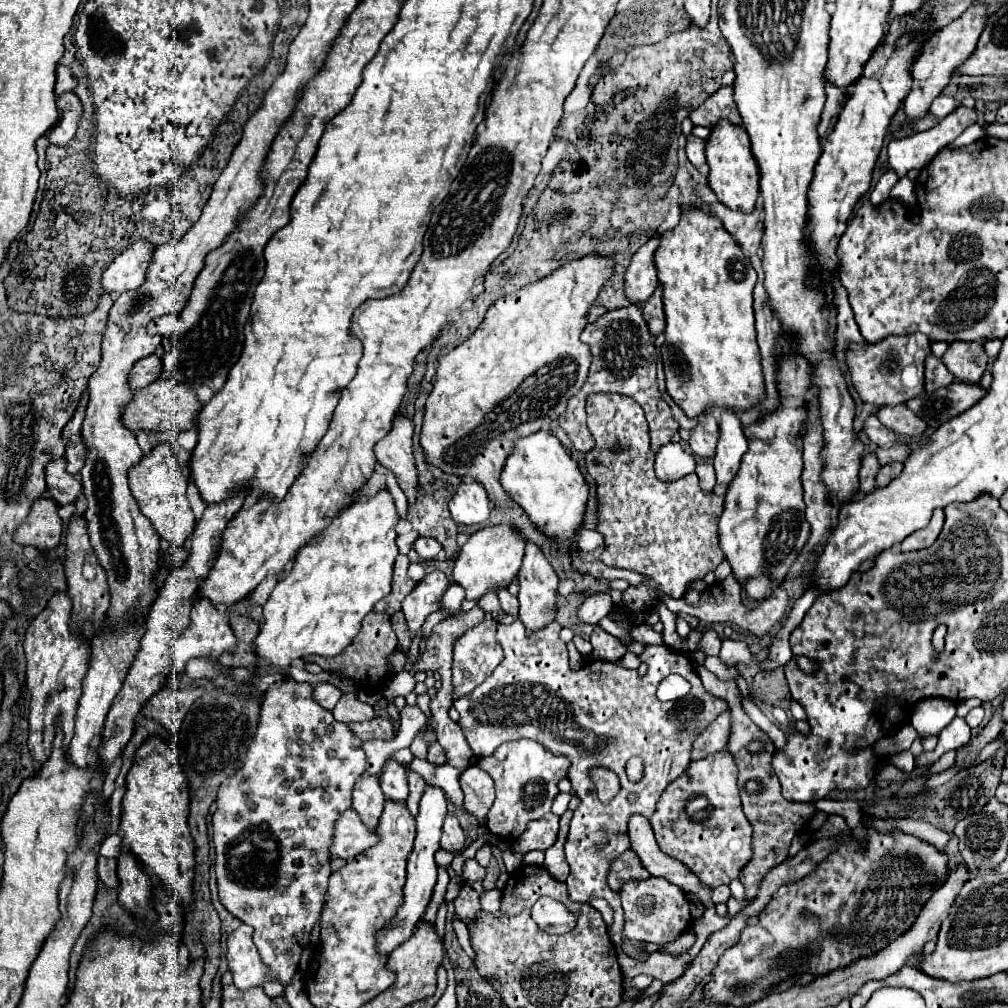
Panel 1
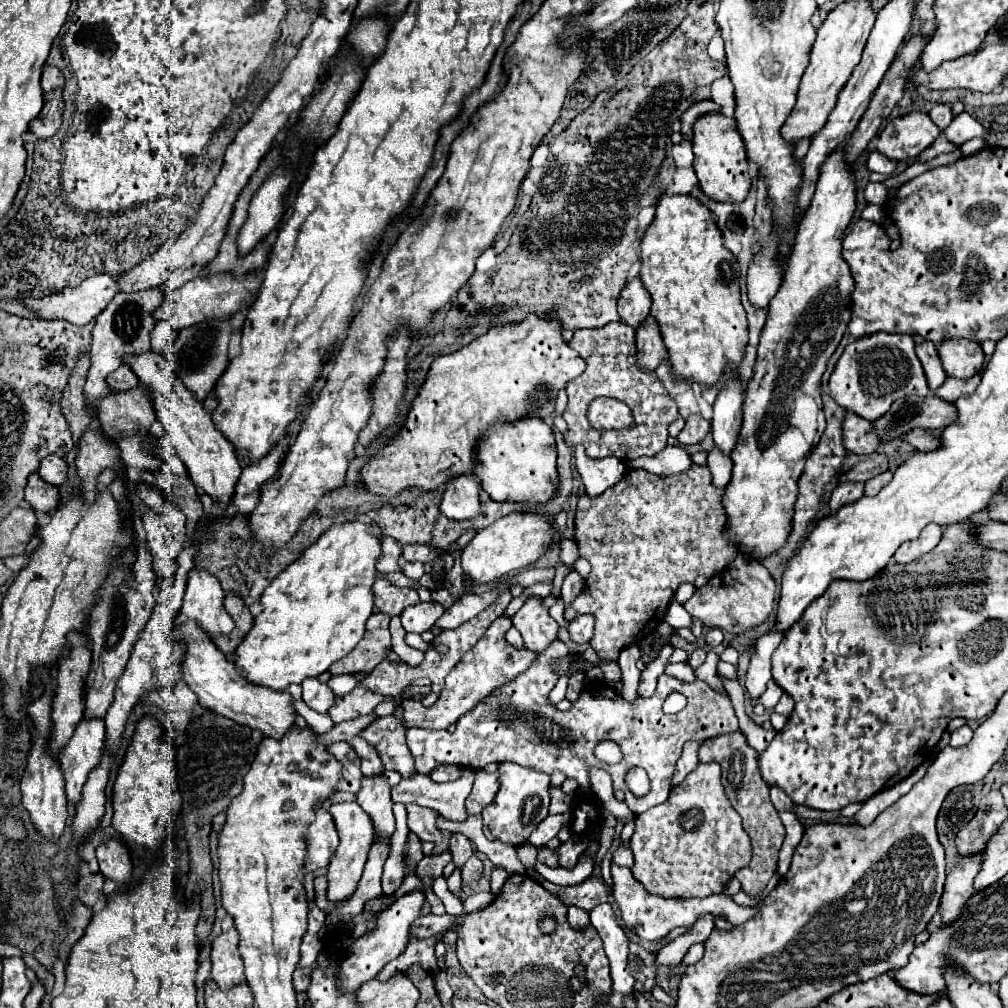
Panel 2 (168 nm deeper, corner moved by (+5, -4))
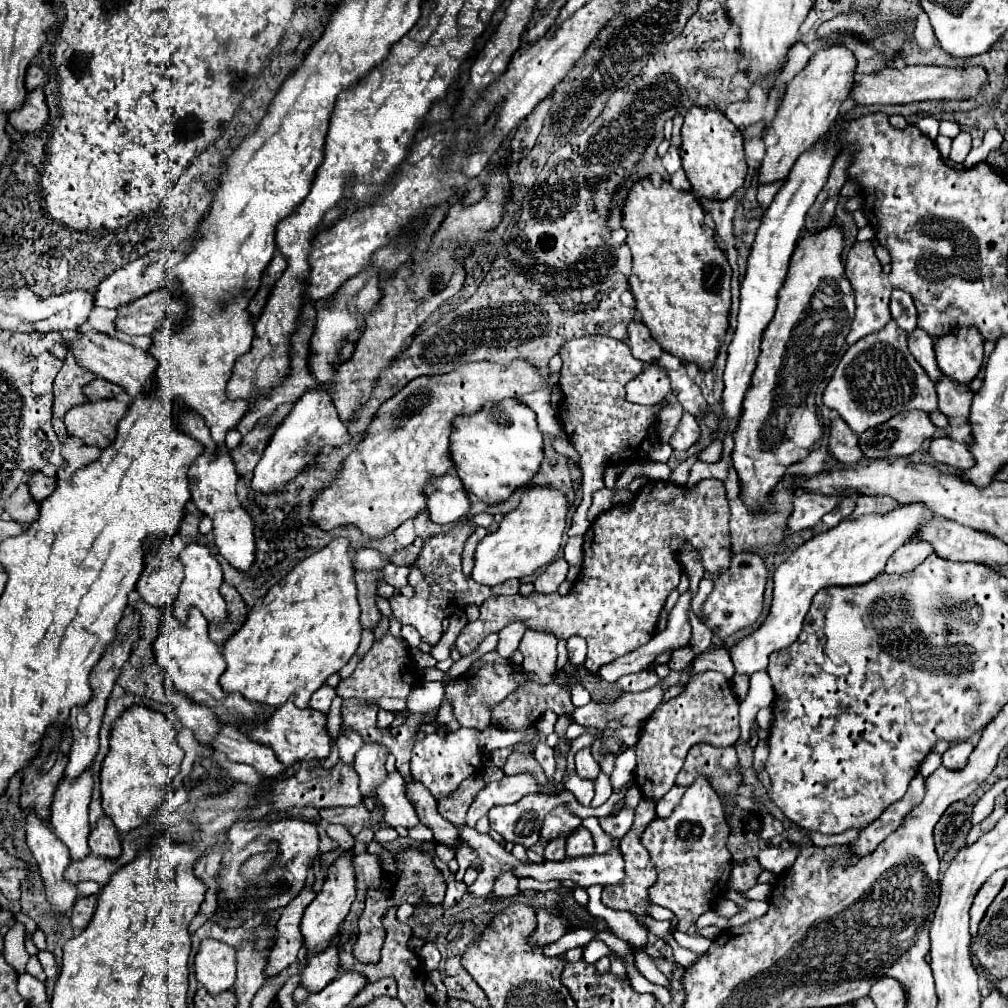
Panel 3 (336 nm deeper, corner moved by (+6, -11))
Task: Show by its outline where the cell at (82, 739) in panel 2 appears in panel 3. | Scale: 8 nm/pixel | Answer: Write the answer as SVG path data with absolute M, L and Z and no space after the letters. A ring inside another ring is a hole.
M87 768L79 778L69 782L67 778L61 778L55 790L55 798L51 804L51 826L55 834L67 844L71 852L71 860L81 860L89 854L87 838L89 838L89 802L93 794L93 770Z

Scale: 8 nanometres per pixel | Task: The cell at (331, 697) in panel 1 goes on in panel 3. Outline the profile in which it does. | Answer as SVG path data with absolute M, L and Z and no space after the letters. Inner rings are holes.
M321 686L321 688L311 696L309 706L311 706L313 710L319 710L319 712L327 714L333 698L335 698L335 690L333 690L331 686Z

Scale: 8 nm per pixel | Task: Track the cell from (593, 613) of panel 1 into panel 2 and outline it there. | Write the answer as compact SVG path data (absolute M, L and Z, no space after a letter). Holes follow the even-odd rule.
M582 615L568 625L568 633L574 643L588 643L592 639L592 631L594 631L594 617L592 615Z

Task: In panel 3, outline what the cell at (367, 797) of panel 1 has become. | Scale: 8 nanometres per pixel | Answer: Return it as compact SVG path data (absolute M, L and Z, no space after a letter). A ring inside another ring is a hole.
M353 848L343 852L327 870L327 878L325 884L321 888L321 892L315 896L315 900L307 906L303 920L301 920L301 934L305 938L307 950L315 950L321 952L329 946L329 940L339 932L339 924L345 920L345 916L349 914L349 908L355 900L355 868L353 868L353 858L355 852Z

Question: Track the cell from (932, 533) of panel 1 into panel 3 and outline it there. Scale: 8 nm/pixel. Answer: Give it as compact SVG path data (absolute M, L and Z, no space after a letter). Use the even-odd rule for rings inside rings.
M911 540L909 546L901 546L887 562L885 572L889 574L905 574L911 572L915 566L919 566L929 554L933 552L933 546L929 546L927 542L917 542Z

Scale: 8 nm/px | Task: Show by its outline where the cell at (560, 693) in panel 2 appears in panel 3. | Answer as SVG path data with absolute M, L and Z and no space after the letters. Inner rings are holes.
M537 722L523 731L512 730L493 730L487 727L479 737L479 744L483 753L489 754L495 749L513 746L519 742L524 736L537 732Z

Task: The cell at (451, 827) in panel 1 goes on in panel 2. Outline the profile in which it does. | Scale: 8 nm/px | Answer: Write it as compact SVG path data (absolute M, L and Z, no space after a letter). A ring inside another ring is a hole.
M406 805L408 811L408 829L412 833L416 833L422 841L432 841L432 843L442 843L442 833L436 829L436 819L438 813L434 809L428 807L420 807L420 805Z

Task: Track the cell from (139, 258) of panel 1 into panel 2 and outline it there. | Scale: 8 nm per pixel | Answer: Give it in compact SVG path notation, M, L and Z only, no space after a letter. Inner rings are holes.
M100 273L100 275L92 275L86 281L82 281L78 287L66 287L64 291L46 295L46 297L20 297L20 301L36 313L38 319L44 321L54 321L54 319L64 319L72 325L86 325L90 323L98 313L102 313L102 309L110 303L110 299L118 293L118 285L116 279L112 279L112 275L108 273Z

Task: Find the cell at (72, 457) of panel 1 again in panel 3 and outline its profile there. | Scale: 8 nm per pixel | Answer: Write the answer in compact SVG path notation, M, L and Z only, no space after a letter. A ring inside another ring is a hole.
M35 472L29 480L29 492L37 502L51 496L55 486L57 486L57 478L55 476L45 476L43 472Z

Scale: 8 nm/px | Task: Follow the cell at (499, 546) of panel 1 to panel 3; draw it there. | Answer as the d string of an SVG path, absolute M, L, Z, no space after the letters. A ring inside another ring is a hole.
M529 488L523 494L521 504L501 520L499 528L495 532L489 532L477 544L475 568L471 578L479 584L495 586L509 578L521 580L525 576L531 576L539 568L555 560L567 524L567 510L569 506L565 494L549 488Z

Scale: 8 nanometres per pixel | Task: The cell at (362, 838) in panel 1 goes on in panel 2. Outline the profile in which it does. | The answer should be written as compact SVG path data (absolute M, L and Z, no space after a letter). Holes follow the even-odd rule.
M318 809L316 819L308 825L306 831L306 845L308 853L304 859L304 871L314 873L316 869L322 869L330 863L330 857L334 855L340 839L334 827L334 819L328 811Z

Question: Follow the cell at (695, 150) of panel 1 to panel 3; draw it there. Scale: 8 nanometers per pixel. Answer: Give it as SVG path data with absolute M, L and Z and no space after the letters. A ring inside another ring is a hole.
M669 148L669 152L663 156L663 166L669 174L677 172L681 168L681 154L679 154L679 148Z

